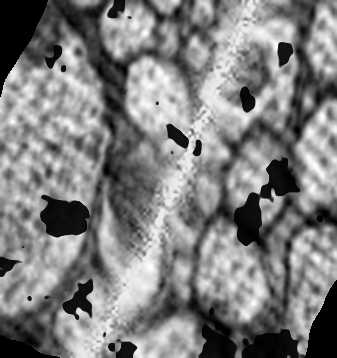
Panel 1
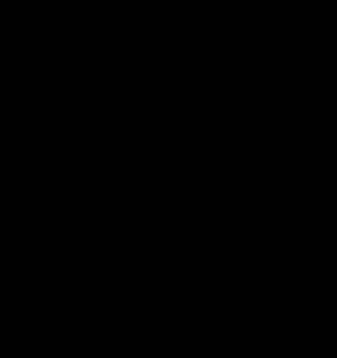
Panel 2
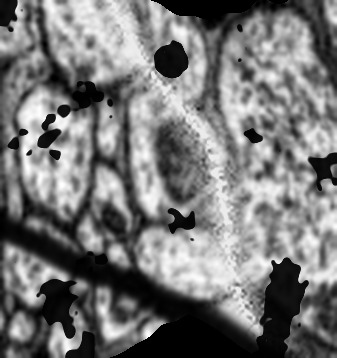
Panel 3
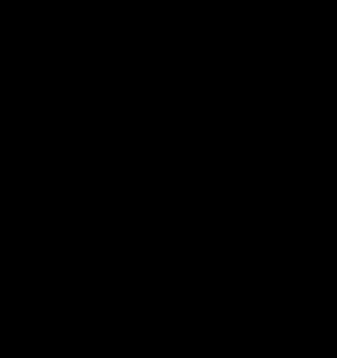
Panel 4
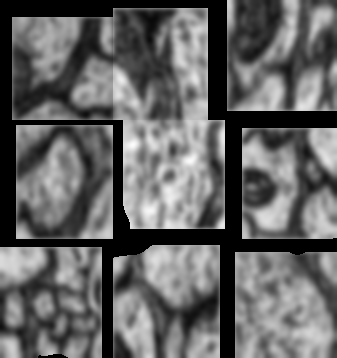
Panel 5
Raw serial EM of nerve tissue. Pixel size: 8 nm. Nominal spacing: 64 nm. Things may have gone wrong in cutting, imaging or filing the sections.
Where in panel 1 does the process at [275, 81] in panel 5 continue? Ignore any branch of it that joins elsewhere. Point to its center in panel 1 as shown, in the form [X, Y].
[156, 95]

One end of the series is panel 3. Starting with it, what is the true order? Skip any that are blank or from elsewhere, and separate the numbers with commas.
3, 1, 5

